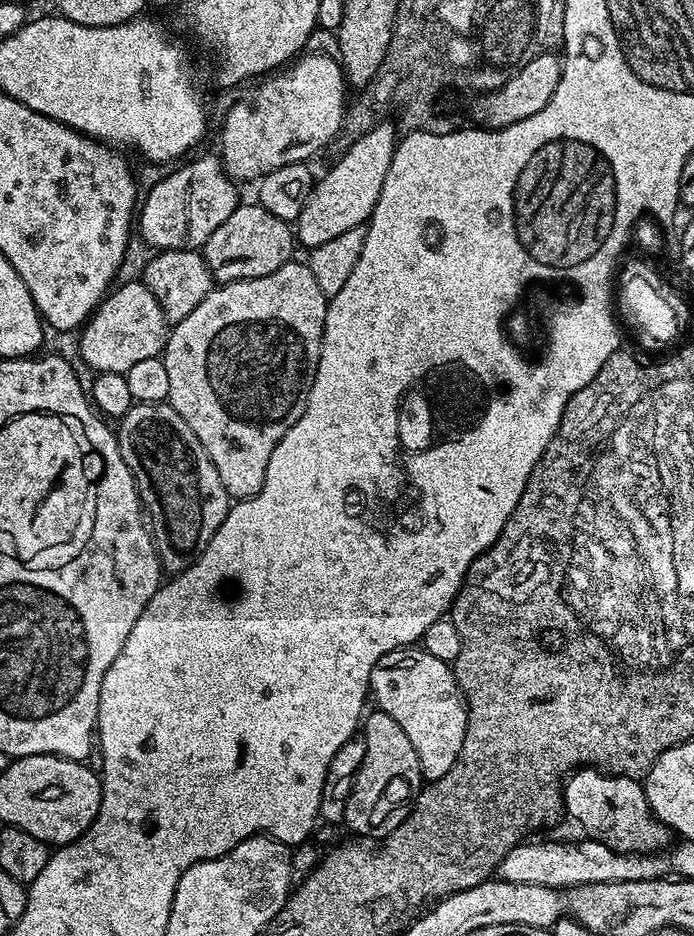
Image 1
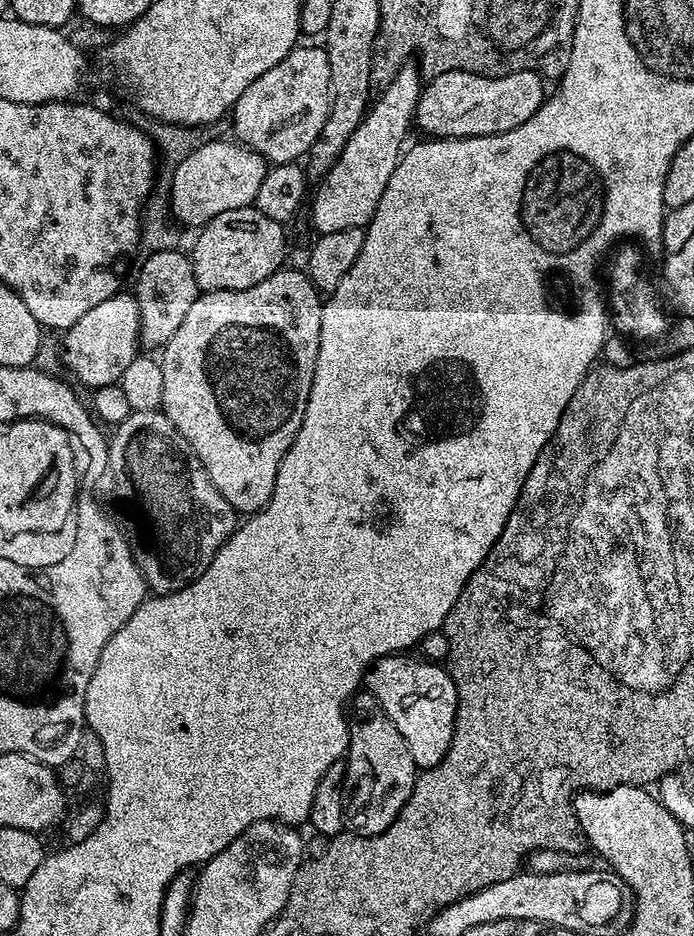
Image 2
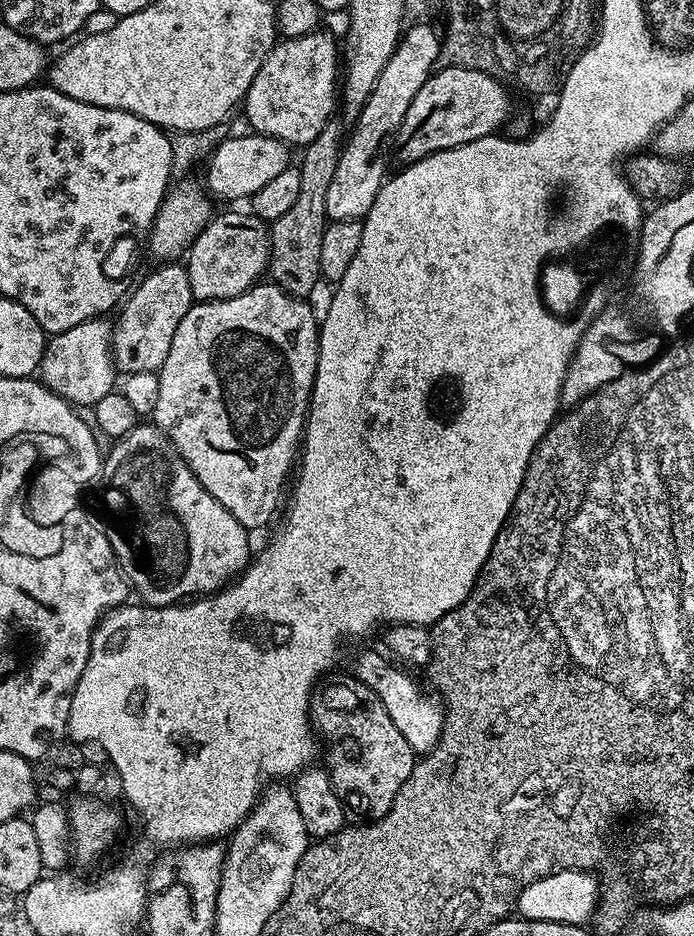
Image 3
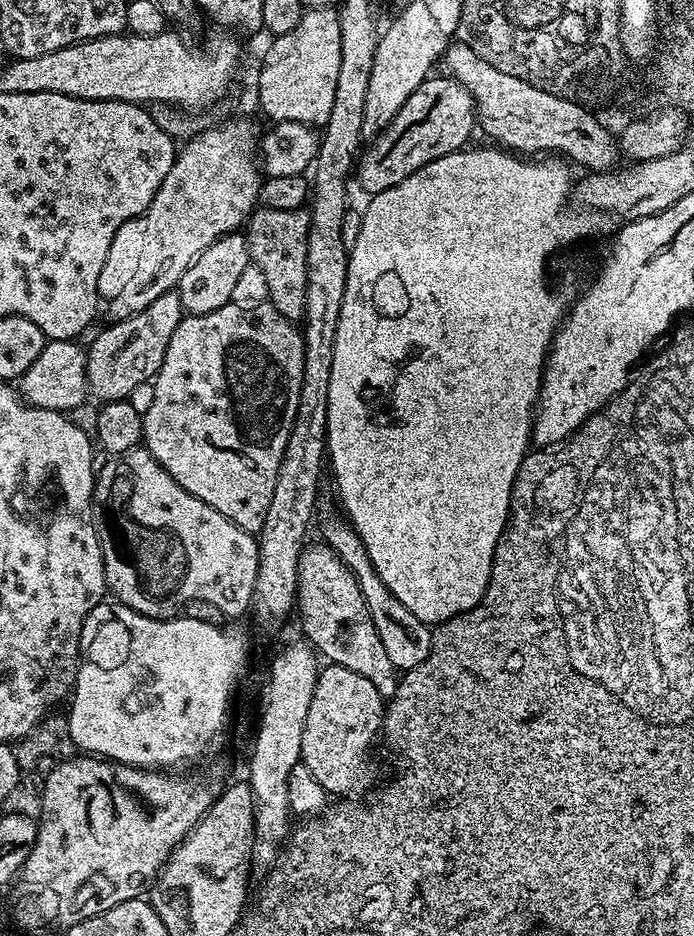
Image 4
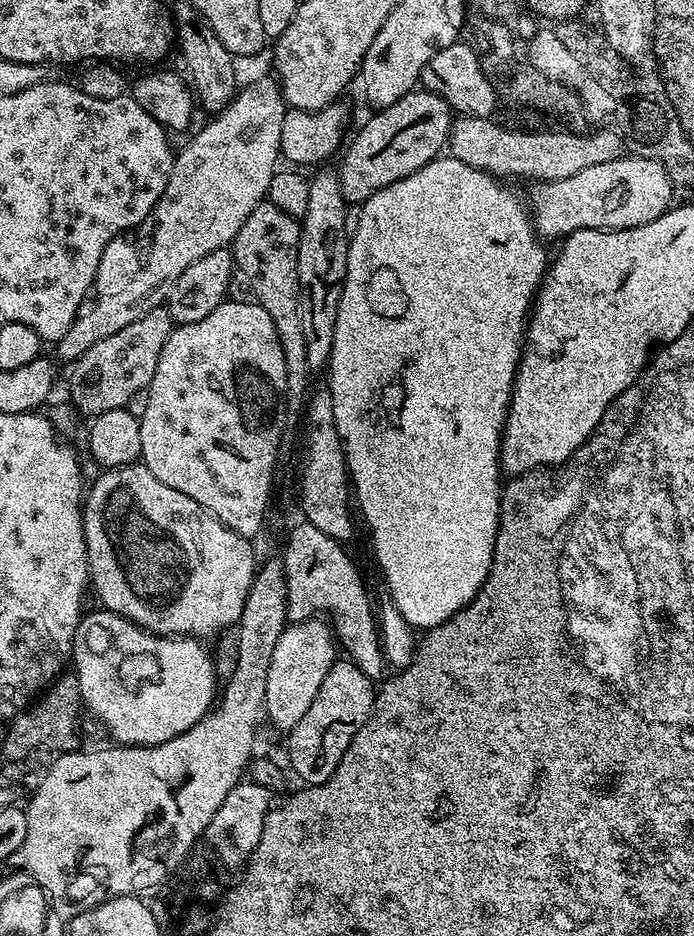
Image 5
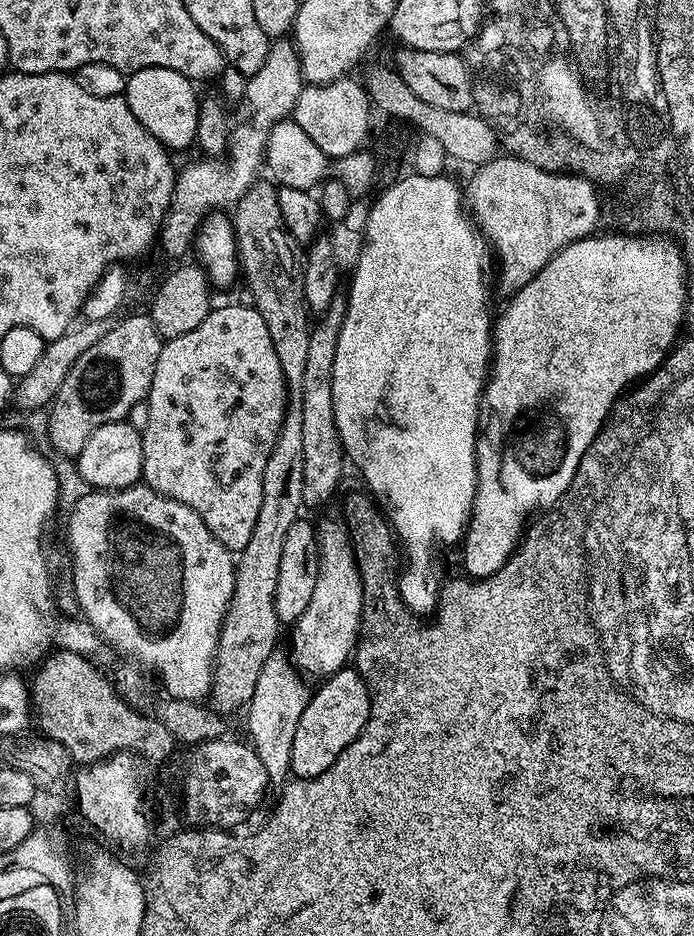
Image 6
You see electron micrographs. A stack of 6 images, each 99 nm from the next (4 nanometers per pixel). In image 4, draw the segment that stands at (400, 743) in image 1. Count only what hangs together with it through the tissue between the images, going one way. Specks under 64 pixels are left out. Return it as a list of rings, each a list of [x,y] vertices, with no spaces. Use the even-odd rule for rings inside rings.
[[[325,663],[319,669],[314,698],[310,698],[310,710],[306,710],[306,722],[302,726],[302,744],[300,746],[300,763],[304,764],[310,774],[317,779],[328,794],[336,798],[360,798],[364,791],[376,780],[376,768],[368,757],[372,748],[372,739],[377,739],[382,728],[385,697],[378,694],[378,689],[362,674],[346,670],[346,666]]]

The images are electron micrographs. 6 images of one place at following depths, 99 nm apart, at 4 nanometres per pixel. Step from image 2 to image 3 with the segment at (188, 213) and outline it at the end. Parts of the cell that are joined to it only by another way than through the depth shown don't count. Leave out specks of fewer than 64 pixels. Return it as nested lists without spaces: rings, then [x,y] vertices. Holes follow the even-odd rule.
[[[263,134],[247,135],[232,136],[229,140],[222,141],[213,150],[212,157],[208,160],[206,188],[217,201],[218,199],[247,201],[255,192],[262,190],[266,182],[271,182],[278,174],[282,174],[282,170],[286,170],[293,163],[293,149],[283,144],[278,138]]]

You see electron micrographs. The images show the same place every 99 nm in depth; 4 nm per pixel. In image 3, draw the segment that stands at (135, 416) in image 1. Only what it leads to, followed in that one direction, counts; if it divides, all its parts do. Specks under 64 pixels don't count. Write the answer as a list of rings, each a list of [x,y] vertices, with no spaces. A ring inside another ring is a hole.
[[[137,423],[130,434],[121,436],[111,447],[102,460],[102,476],[108,479],[108,489],[100,500],[104,517],[99,517],[98,523],[114,550],[120,573],[145,605],[175,604],[182,594],[211,594],[248,567],[249,529],[243,528],[238,518],[204,489],[155,423]]]

